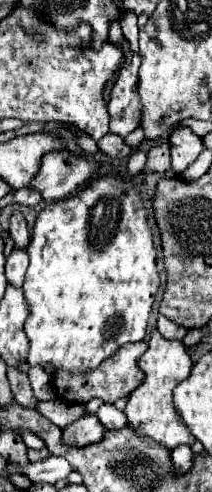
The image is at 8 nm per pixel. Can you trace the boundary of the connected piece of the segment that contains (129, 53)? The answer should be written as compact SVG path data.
M124 41L120 49L124 51L124 65L110 93L108 113L110 113L110 133L126 137L140 123L142 105L136 91L136 81L138 81L138 67L141 59L136 51L130 49L128 41Z

